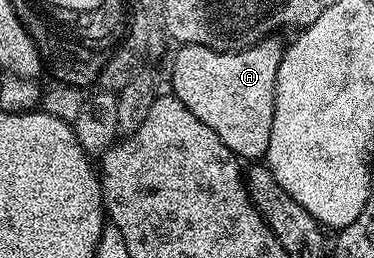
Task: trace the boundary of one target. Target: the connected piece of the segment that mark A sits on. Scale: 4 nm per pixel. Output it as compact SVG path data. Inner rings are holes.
M275 37L263 39L244 51L214 51L205 45L184 43L171 63L170 90L183 102L185 109L193 113L193 117L201 117L201 121L205 121L205 125L209 125L209 129L213 129L213 133L225 141L227 148L243 161L262 160L269 149L269 133L273 133L277 69L285 50L284 44L279 44L277 40Z

